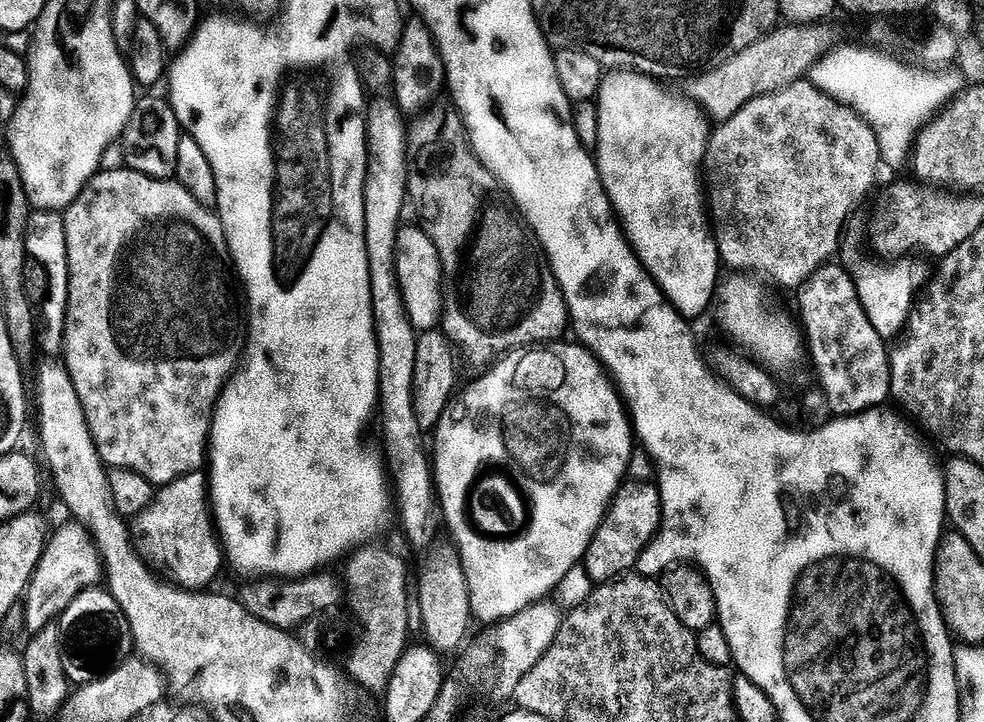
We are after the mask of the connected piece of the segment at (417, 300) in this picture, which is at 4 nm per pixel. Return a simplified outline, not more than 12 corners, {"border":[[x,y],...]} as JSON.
{"border":[[423,227],[400,229],[396,273],[410,322],[441,323],[446,273]]}

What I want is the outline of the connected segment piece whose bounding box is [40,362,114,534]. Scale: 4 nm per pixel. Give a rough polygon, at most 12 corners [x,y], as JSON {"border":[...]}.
{"border":[[60,362],[40,368],[40,440],[65,506],[99,534],[108,472]]}

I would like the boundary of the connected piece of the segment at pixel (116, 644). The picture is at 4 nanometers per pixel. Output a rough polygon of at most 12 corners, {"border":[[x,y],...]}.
{"border":[[103,587],[61,614],[69,685],[96,683],[133,655],[132,622]]}

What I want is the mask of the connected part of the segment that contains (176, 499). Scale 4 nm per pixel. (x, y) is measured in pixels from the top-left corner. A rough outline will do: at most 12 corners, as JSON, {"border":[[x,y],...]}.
{"border":[[206,476],[163,485],[131,521],[137,557],[181,590],[207,589],[222,550]]}

